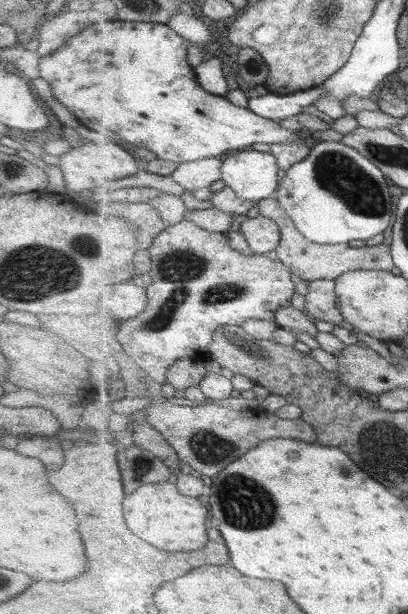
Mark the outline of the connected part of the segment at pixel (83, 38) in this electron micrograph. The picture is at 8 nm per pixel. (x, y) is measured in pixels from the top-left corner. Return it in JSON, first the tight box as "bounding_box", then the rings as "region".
{"bounding_box":[38,18,324,164],"region":[[[113,18],[108,22],[89,24],[86,29],[78,32],[78,34],[72,36],[72,38],[68,38],[60,48],[54,50],[49,56],[40,58],[38,62],[38,77],[48,82],[52,96],[54,96],[60,104],[63,104],[78,119],[78,122],[80,122],[82,126],[86,126],[86,128],[90,128],[90,130],[100,130],[98,134],[92,134],[92,136],[114,137],[120,142],[122,142],[122,138],[126,138],[126,140],[130,140],[130,142],[136,144],[136,146],[148,148],[148,150],[152,151],[159,158],[179,164],[204,160],[206,158],[218,158],[220,154],[224,154],[229,150],[234,150],[236,152],[242,151],[242,148],[247,148],[256,143],[280,144],[280,142],[300,142],[300,144],[306,144],[308,148],[314,148],[316,144],[324,144],[324,141],[304,138],[300,133],[281,128],[281,126],[278,125],[278,121],[262,118],[262,116],[258,116],[258,113],[250,110],[248,106],[240,107],[232,104],[232,102],[224,96],[208,93],[198,83],[196,72],[194,72],[194,68],[189,64],[188,50],[190,45],[190,41],[167,26],[150,25],[139,21],[117,21]]]}

